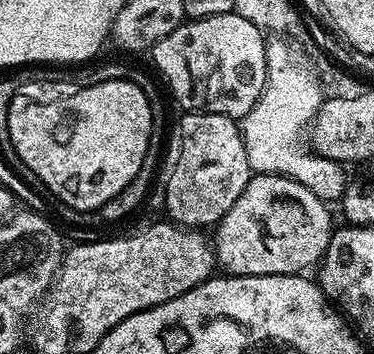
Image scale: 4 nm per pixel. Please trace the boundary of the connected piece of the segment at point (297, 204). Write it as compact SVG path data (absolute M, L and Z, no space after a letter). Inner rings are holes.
M257 173L249 177L246 188L232 207L215 223L214 258L221 271L232 276L270 276L271 274L300 274L307 266L315 267L328 249L334 233L332 216L325 199L318 197L308 186L296 181L295 177L284 177L280 173Z

